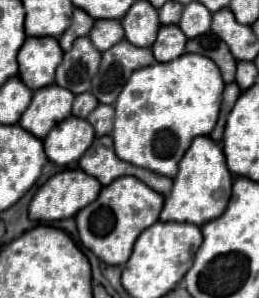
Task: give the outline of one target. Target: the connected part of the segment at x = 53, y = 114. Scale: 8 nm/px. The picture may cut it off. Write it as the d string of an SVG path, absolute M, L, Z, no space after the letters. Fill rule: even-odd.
M55 83L41 87L33 93L33 101L21 115L19 125L35 137L43 139L45 133L49 133L49 129L57 125L57 121L63 121L71 115L73 99L75 95L69 93L69 89L61 89Z

